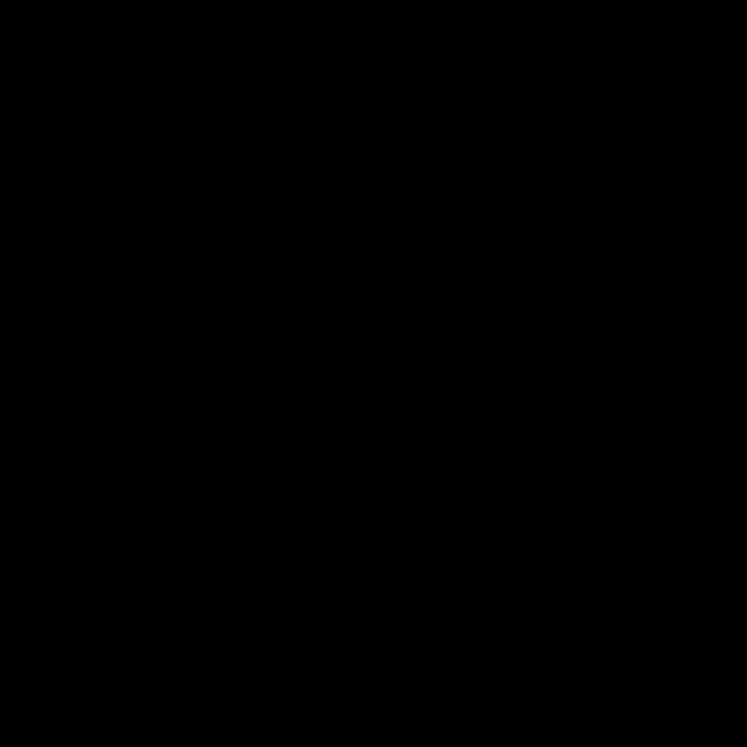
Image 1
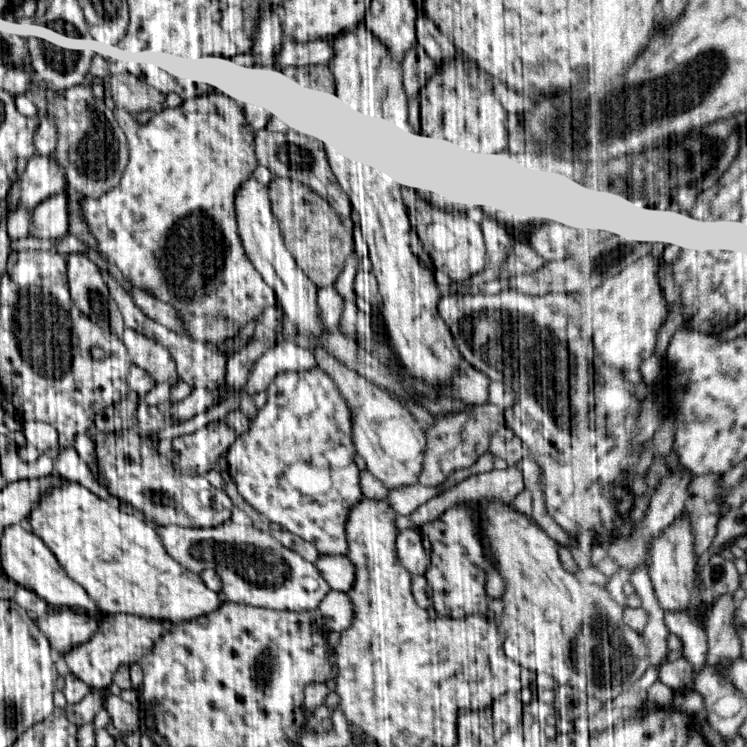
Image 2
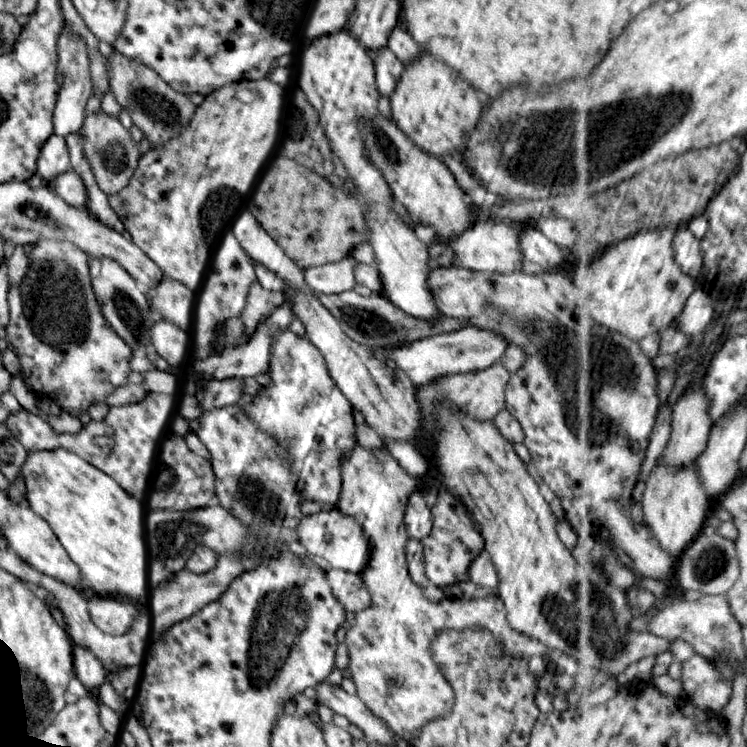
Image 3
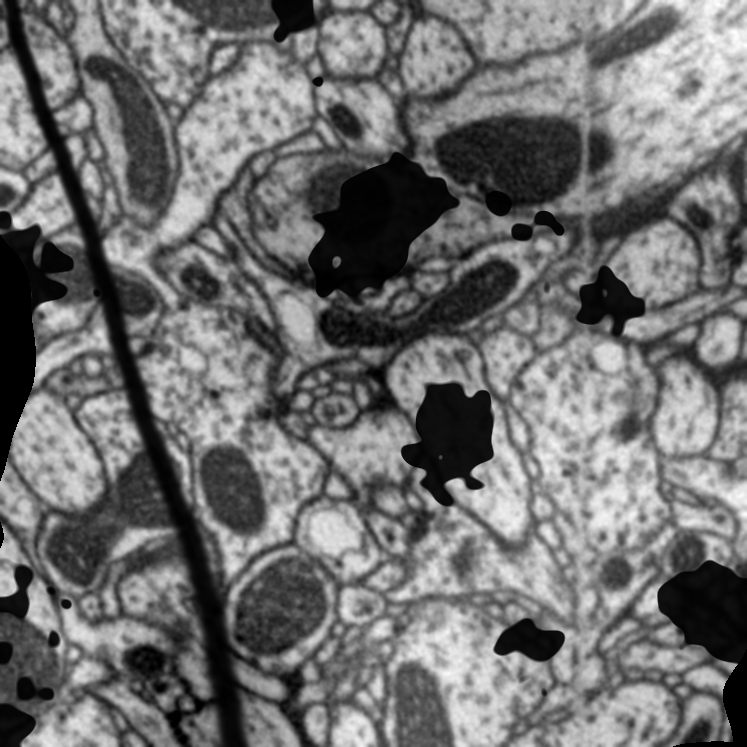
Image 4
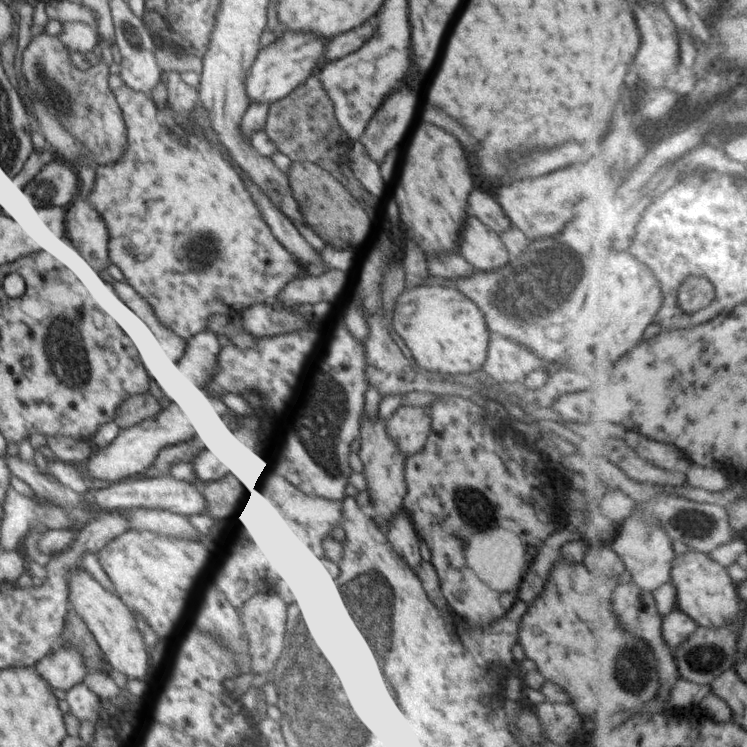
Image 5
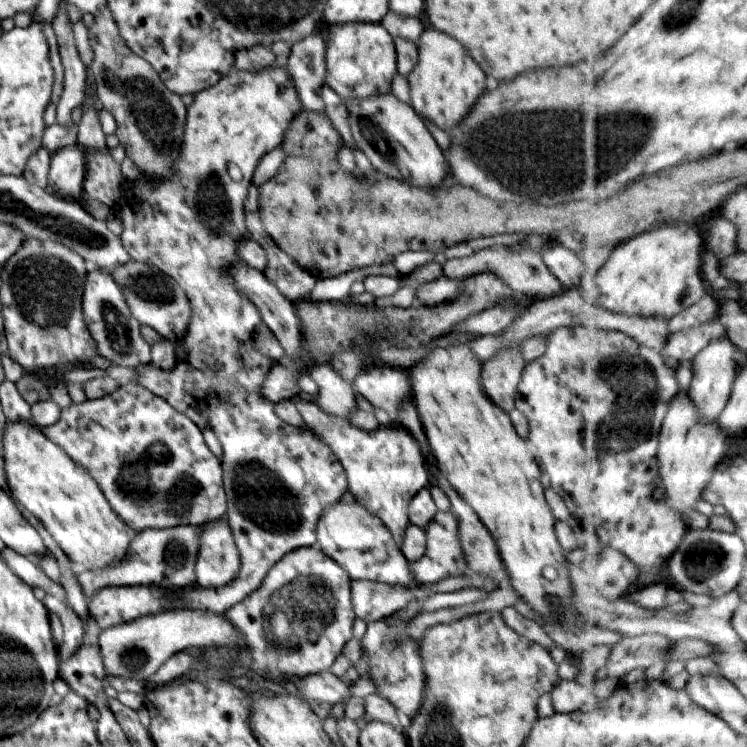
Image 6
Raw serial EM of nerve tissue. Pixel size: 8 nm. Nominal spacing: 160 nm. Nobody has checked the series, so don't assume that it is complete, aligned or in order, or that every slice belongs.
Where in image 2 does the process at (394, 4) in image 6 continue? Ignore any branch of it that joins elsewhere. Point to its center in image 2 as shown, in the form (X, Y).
(391, 18)

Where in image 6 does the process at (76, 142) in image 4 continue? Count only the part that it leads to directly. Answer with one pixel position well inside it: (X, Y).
(67, 170)

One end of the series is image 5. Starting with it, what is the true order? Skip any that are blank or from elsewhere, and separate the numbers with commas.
5, 2, 3, 6, 4

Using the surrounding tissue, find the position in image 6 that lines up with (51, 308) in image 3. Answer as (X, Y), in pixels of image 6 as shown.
(41, 305)

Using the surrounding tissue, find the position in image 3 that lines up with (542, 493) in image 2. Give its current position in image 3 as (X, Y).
(544, 467)

